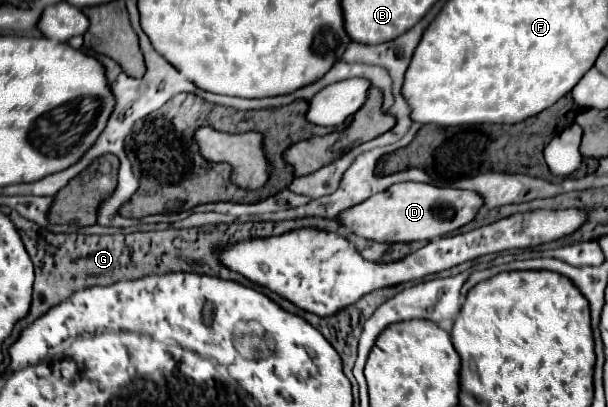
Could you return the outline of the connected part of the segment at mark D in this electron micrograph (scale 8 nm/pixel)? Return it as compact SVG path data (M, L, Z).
M396 183L372 195L364 203L340 213L340 221L356 235L374 241L432 241L470 223L484 207L484 199L474 191L436 187L428 183Z

